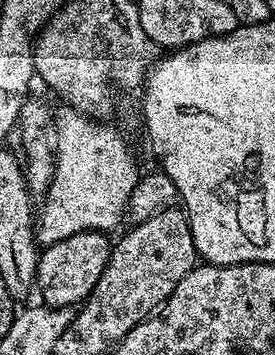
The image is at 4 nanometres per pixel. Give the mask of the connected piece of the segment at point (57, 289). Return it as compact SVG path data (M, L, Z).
M86 230L78 232L77 235L69 236L66 240L59 240L53 246L43 247L39 251L40 259L36 265L36 280L34 283L38 294L40 290L39 301L45 306L79 307L84 299L90 296L94 284L98 284L98 280L110 260L113 243L111 241L108 242L108 237L109 235L107 233L99 230Z

